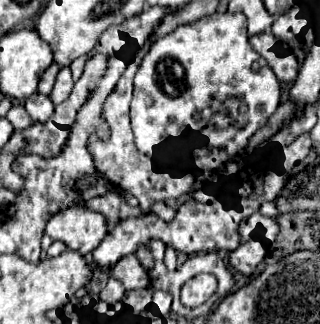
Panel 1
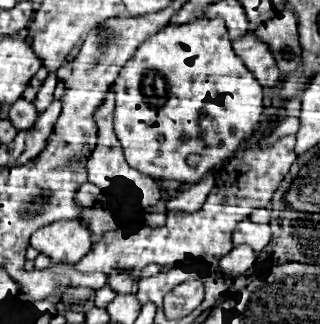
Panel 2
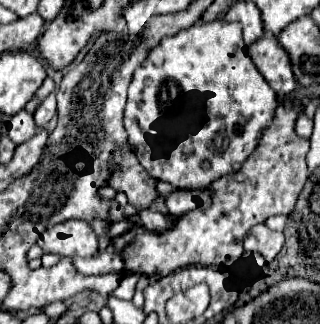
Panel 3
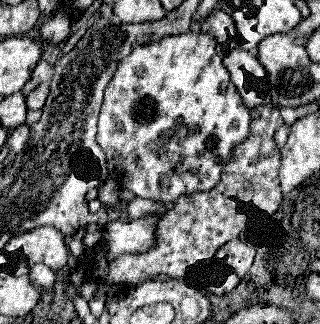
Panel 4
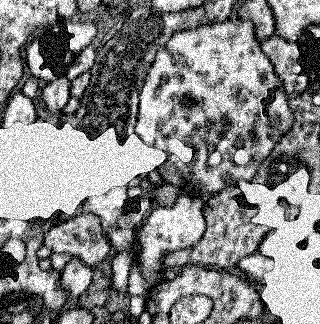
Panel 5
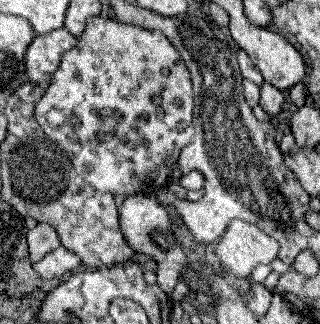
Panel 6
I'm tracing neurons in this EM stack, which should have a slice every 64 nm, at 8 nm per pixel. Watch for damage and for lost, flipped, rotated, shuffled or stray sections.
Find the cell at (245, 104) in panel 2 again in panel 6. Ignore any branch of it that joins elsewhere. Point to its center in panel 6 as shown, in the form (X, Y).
(127, 98)

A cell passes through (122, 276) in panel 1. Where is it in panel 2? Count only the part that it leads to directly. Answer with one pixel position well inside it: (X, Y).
(119, 281)

